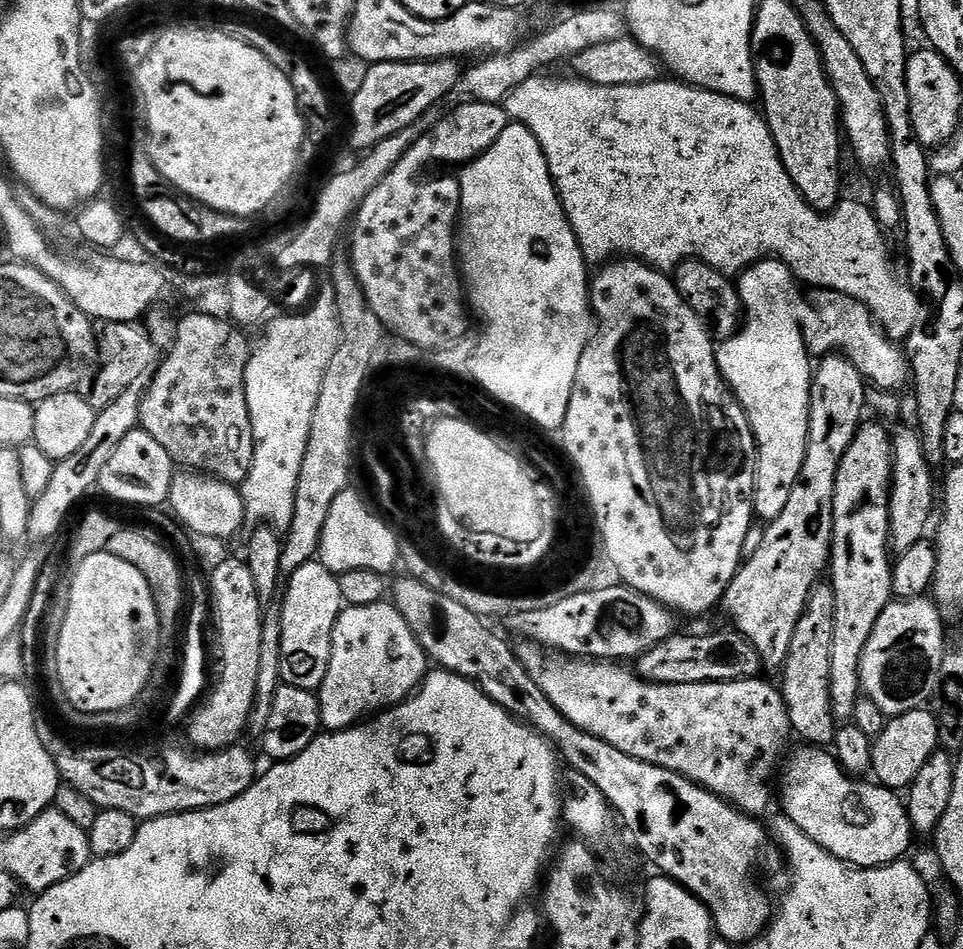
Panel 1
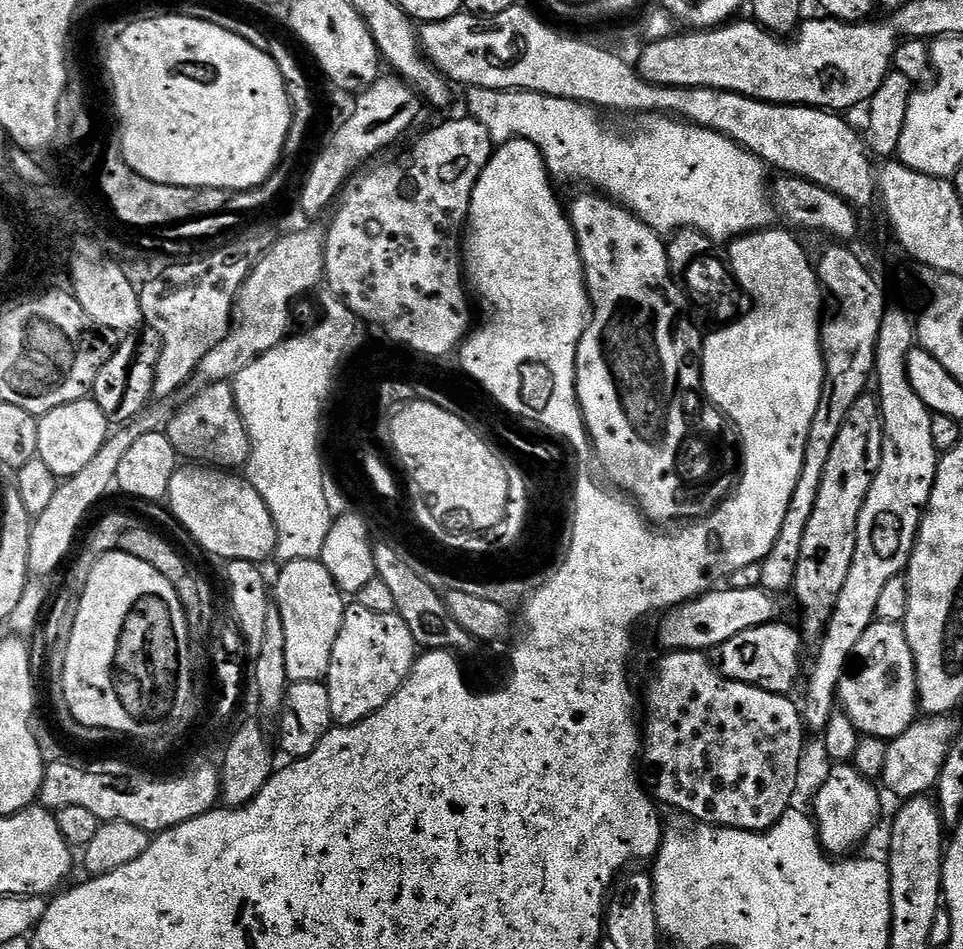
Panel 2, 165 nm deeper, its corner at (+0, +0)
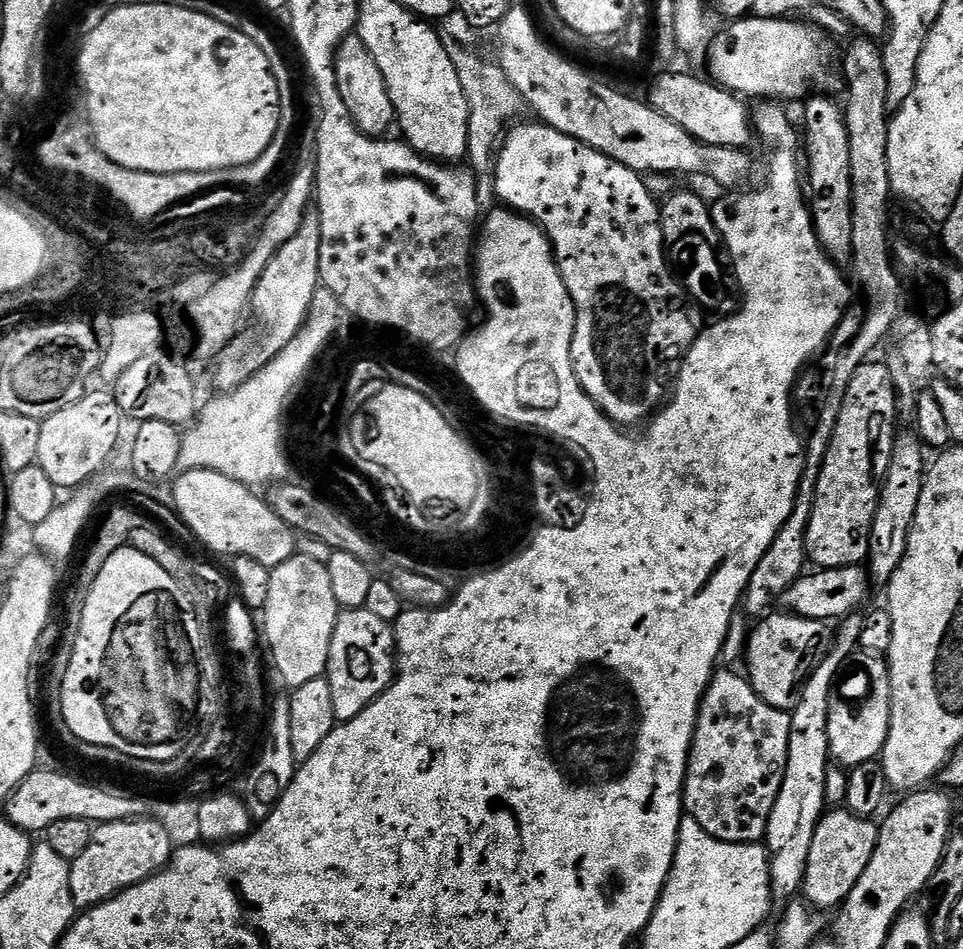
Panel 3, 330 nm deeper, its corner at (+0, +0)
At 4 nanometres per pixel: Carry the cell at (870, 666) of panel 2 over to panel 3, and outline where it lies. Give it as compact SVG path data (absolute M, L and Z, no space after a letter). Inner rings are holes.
M876 654L861 655L860 668L868 679L868 693L855 704L847 700L840 690L830 694L830 718L828 719L828 751L831 759L845 770L876 760L883 753L886 738L890 734L892 717L892 691L888 677L887 659Z

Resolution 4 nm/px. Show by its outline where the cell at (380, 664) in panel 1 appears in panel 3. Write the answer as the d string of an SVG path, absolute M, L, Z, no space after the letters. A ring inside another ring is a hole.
M345 608L336 617L330 642L326 679L334 693L334 714L337 721L353 720L394 682L398 671L396 634L389 621L370 614L368 608Z

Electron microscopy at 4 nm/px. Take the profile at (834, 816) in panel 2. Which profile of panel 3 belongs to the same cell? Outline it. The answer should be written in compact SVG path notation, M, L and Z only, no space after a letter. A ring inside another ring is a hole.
M836 806L825 811L814 830L814 842L810 842L810 858L806 862L802 889L803 899L813 909L839 909L848 899L850 890L854 890L858 878L862 878L862 870L866 870L874 854L879 833L880 829L875 819L855 816L847 807Z

